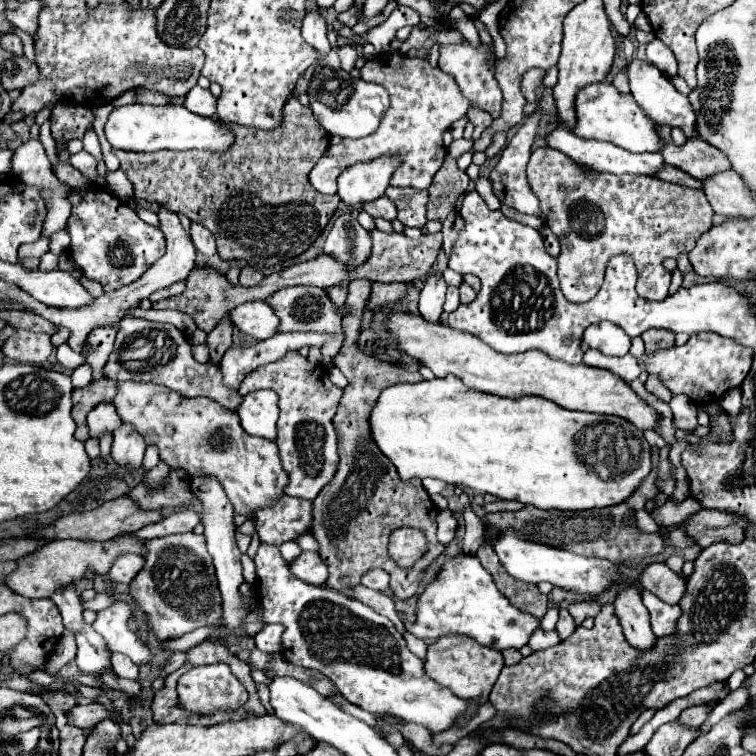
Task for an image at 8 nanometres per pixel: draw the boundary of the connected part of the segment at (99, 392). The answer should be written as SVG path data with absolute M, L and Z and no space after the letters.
M108 377L92 381L90 385L72 391L72 401L74 401L72 417L76 421L76 433L74 433L76 439L80 441L88 439L88 427L86 427L88 411L92 411L100 403L114 399L116 393L118 393L118 381L108 379Z

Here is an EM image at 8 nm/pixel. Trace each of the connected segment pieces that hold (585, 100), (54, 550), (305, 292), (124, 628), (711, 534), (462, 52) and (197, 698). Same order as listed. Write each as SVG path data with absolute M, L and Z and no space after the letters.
M592 83L582 87L576 95L576 123L568 125L562 123L558 113L550 115L548 125L550 127L560 127L560 129L570 129L574 135L584 137L584 139L602 139L610 141L622 149L628 149L632 153L644 153L644 151L658 151L660 149L660 139L656 133L656 123L646 117L646 113L636 105L632 95L622 95L612 83Z
M118 537L114 541L106 543L90 543L90 541L78 541L78 539L62 539L62 541L48 541L44 543L38 551L32 551L30 555L24 555L22 559L14 561L16 567L8 575L4 575L6 587L10 587L14 593L30 597L30 599L40 599L40 597L50 597L56 587L74 583L76 579L84 577L86 567L94 567L98 575L104 575L110 567L110 563L120 555L120 553L136 553L144 555L144 545L136 537Z
M284 287L276 291L266 303L274 309L274 313L280 319L278 331L330 331L336 337L342 335L340 315L336 311L336 305L330 301L328 293L318 287Z
M116 601L108 609L96 615L92 627L98 635L104 637L110 653L114 651L124 653L136 665L144 665L152 661L154 653L128 628L127 620L130 613L132 613L132 605L128 601Z
M700 509L698 513L684 519L682 529L688 537L692 537L700 547L708 547L710 543L728 541L728 543L742 543L744 541L744 527L746 521L740 517L732 517L722 511L708 511Z
M466 39L462 43L454 43L454 45L440 45L438 67L444 73L454 77L458 89L470 101L472 107L478 107L478 109L490 113L492 119L498 119L502 115L504 97L502 97L502 89L498 87L498 81L496 81L496 61L492 57L492 45L480 43L478 47L474 47Z
M214 663L203 667L194 667L186 675L178 679L176 687L182 709L194 711L200 715L208 715L216 709L240 709L248 701L248 693L244 685L234 677L226 663Z

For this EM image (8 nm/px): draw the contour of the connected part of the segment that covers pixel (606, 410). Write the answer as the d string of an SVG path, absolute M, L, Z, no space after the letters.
M394 313L390 315L386 327L394 333L400 349L424 363L436 377L456 375L464 381L466 387L476 391L486 391L502 397L520 399L522 395L538 395L544 399L562 405L572 411L592 411L602 415L618 415L634 423L638 429L654 429L658 421L658 413L646 405L626 381L618 379L618 375L588 367L584 363L568 365L562 361L554 361L542 351L526 351L518 355L504 355L482 343L478 337L466 331L454 331L450 327L442 327L440 323L424 321L420 315Z

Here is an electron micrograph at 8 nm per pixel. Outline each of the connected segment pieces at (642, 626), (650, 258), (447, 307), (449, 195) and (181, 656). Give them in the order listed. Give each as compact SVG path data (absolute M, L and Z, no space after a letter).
M630 583L622 587L622 591L616 595L614 601L616 615L620 619L620 625L624 629L624 635L632 647L638 649L650 649L656 641L656 635L650 629L648 609L640 601L640 591Z
M538 147L532 151L528 163L528 183L534 195L540 199L542 219L558 237L562 251L558 255L558 277L562 293L568 301L588 301L592 299L604 277L606 261L618 253L630 253L634 265L638 269L636 291L644 299L664 299L668 295L670 273L662 267L666 257L678 257L680 253L688 253L696 239L712 227L712 207L706 195L700 189L682 187L674 183L666 183L658 177L650 179L650 175L610 175L598 173L592 169L580 167L574 159L564 155L558 149Z
M448 287L446 303L444 303L444 311L446 311L446 313L452 313L458 305L460 305L460 301L458 301L458 287Z
M460 139L460 141L452 141L452 145L448 147L444 165L434 175L434 183L428 189L427 220L443 222L446 215L454 209L454 203L456 203L458 195L462 195L466 191L470 179L464 171L458 169L456 159L462 153L466 153L472 147L472 143L474 143L474 139L472 141Z
M174 653L174 655L170 657L170 661L166 663L166 667L164 667L164 671L162 671L162 677L166 677L168 673L174 673L174 671L180 669L184 663L186 663L186 653Z

